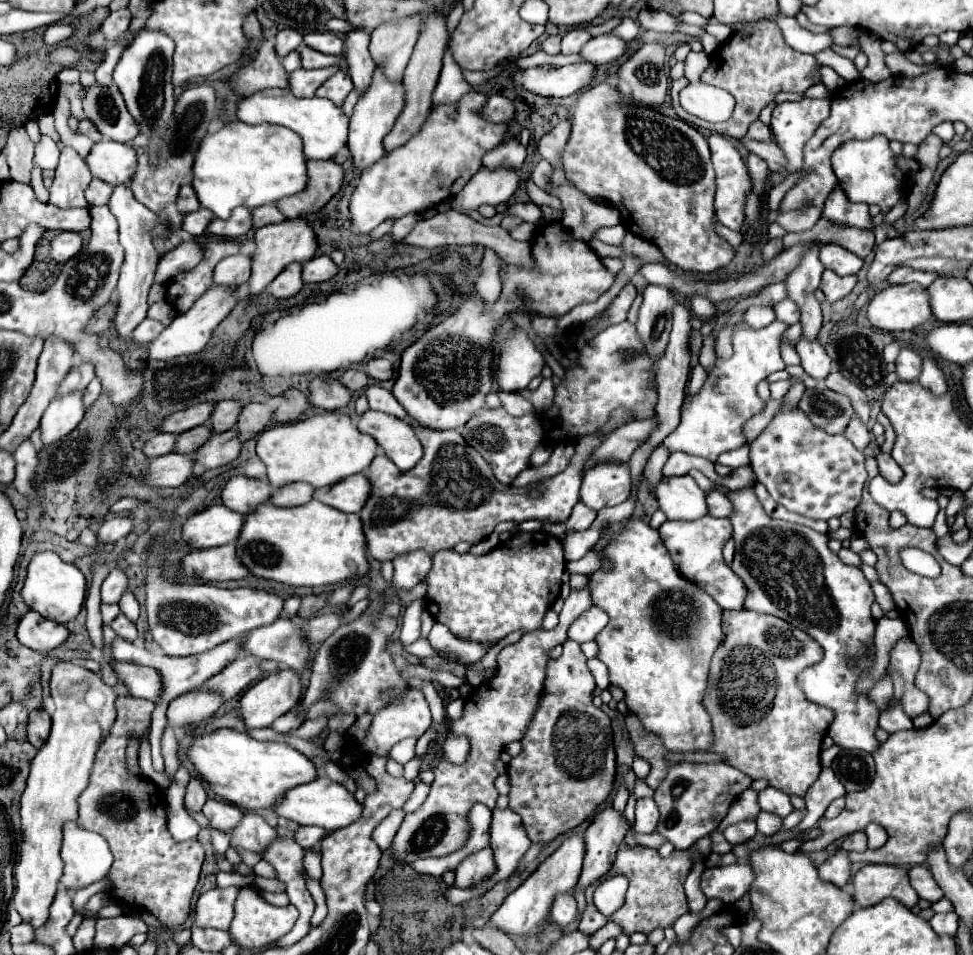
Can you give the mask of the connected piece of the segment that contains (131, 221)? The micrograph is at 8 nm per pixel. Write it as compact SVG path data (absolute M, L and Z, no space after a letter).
M116 187L110 197L108 207L120 223L120 245L126 251L126 261L122 265L122 273L120 273L120 281L118 281L120 305L118 305L116 317L114 317L114 329L120 339L128 339L128 337L132 337L132 331L146 319L146 311L148 311L146 297L148 297L148 291L154 281L154 267L158 263L158 255L154 255L150 231L158 223L158 215L154 211L150 211L148 207L144 207L140 201L136 201L130 187Z

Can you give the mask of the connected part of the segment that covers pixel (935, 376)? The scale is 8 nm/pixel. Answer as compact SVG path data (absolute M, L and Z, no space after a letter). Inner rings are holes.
M926 357L924 359L924 367L922 367L922 373L918 377L918 383L922 383L922 387L934 391L934 395L946 393L944 371L938 367L938 363L932 357Z

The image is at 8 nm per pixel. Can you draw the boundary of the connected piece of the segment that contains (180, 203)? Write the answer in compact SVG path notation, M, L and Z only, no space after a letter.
M190 183L182 185L180 195L176 199L176 207L178 207L180 213L190 213L190 211L196 211L200 207L198 197L196 197L196 191L194 191L194 187Z

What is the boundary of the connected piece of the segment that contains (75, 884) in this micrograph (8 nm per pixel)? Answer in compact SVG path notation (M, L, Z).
M76 821L64 823L62 837L62 885L78 891L94 881L102 881L112 865L108 843L98 833L80 829Z

